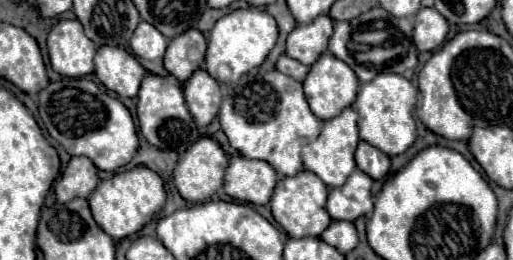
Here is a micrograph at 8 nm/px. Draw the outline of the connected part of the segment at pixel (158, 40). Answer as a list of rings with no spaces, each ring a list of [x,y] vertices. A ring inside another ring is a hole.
[[[139,23],[131,37],[131,51],[141,59],[161,59],[167,49],[167,39],[161,31],[155,31],[151,23]]]

